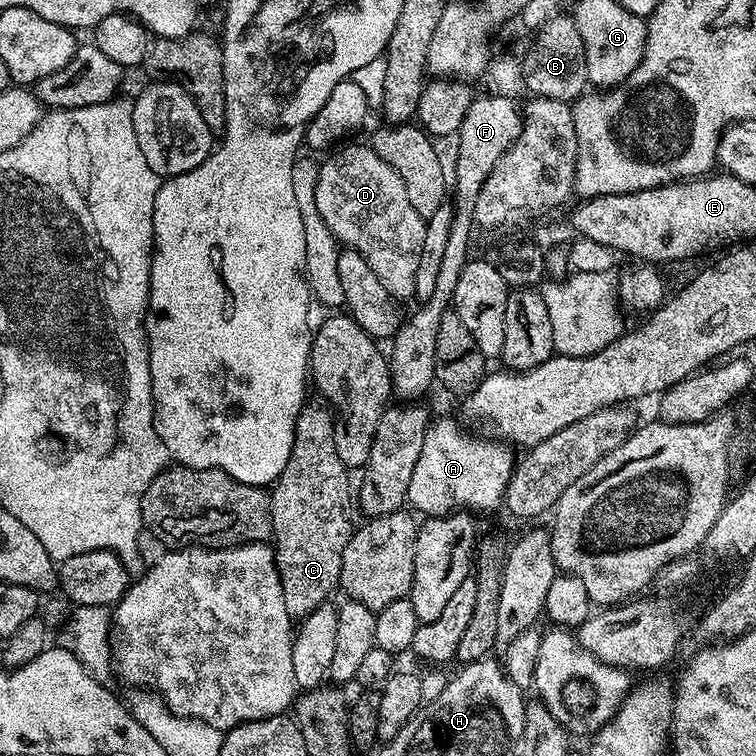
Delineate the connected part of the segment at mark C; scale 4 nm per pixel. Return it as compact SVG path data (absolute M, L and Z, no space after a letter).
M307 403L303 411L300 412L298 422L295 424L295 442L291 450L290 461L286 464L283 474L280 475L280 479L277 480L273 490L271 491L272 498L272 531L273 531L273 545L276 553L276 565L280 574L280 581L283 584L283 597L285 599L286 612L291 616L294 622L304 620L314 610L318 609L324 603L329 601L328 597L332 592L339 587L339 581L341 576L342 566L342 554L345 553L346 544L354 531L354 523L352 524L351 508L354 508L350 504L350 472L346 468L338 456L337 447L334 445L334 432L335 432L335 419L333 413L325 405Z

